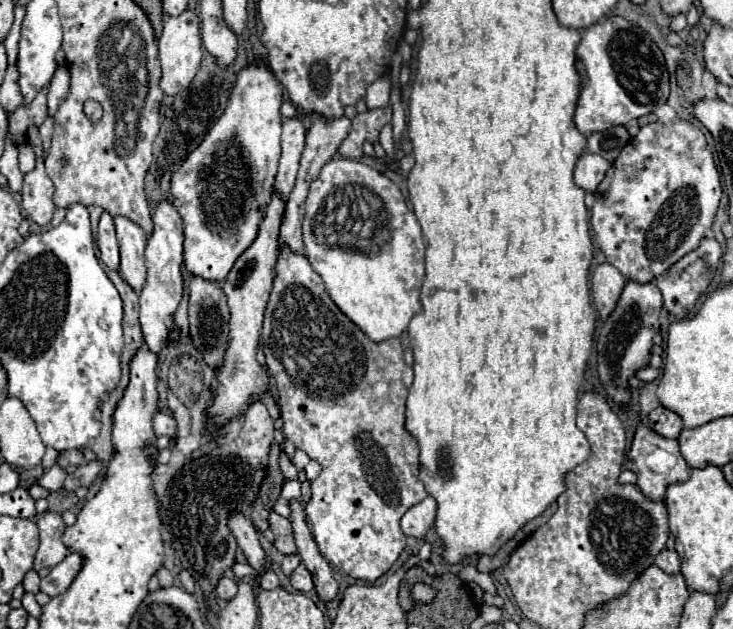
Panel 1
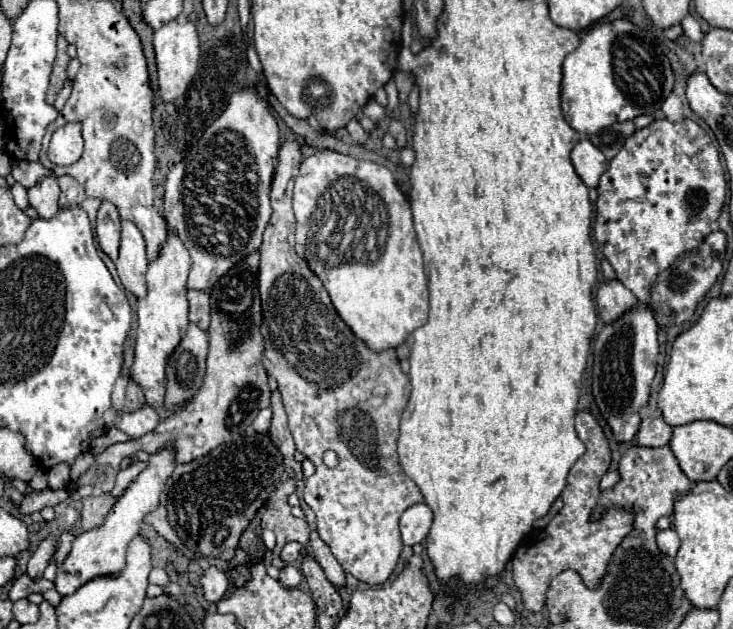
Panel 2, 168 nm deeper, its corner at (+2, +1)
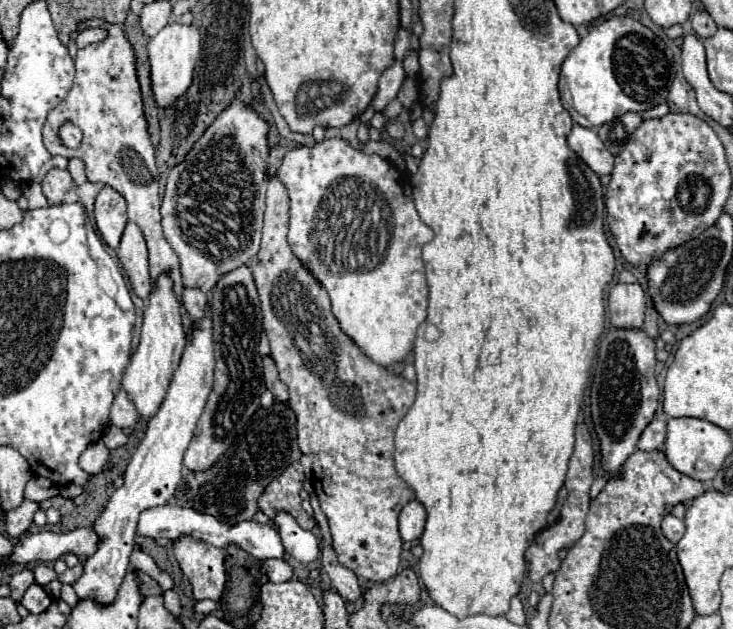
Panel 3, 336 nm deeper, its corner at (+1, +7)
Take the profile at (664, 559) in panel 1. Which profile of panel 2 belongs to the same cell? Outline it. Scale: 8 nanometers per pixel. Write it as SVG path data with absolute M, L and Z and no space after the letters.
M674 529L658 531L658 535L656 535L656 543L658 543L660 551L666 553L668 557L672 557L672 559L674 559L674 555L676 555L678 547L680 547L680 539L678 539L678 535L676 535Z

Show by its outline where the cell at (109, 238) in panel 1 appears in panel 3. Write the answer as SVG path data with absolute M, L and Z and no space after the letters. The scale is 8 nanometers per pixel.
M103 187L95 199L95 223L105 243L115 249L127 225L127 203L113 187Z

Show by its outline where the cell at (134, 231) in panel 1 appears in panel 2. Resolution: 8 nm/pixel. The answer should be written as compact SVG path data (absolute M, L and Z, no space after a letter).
M122 221L122 243L119 247L116 271L126 291L134 293L138 299L146 295L146 247L144 237L132 221Z

